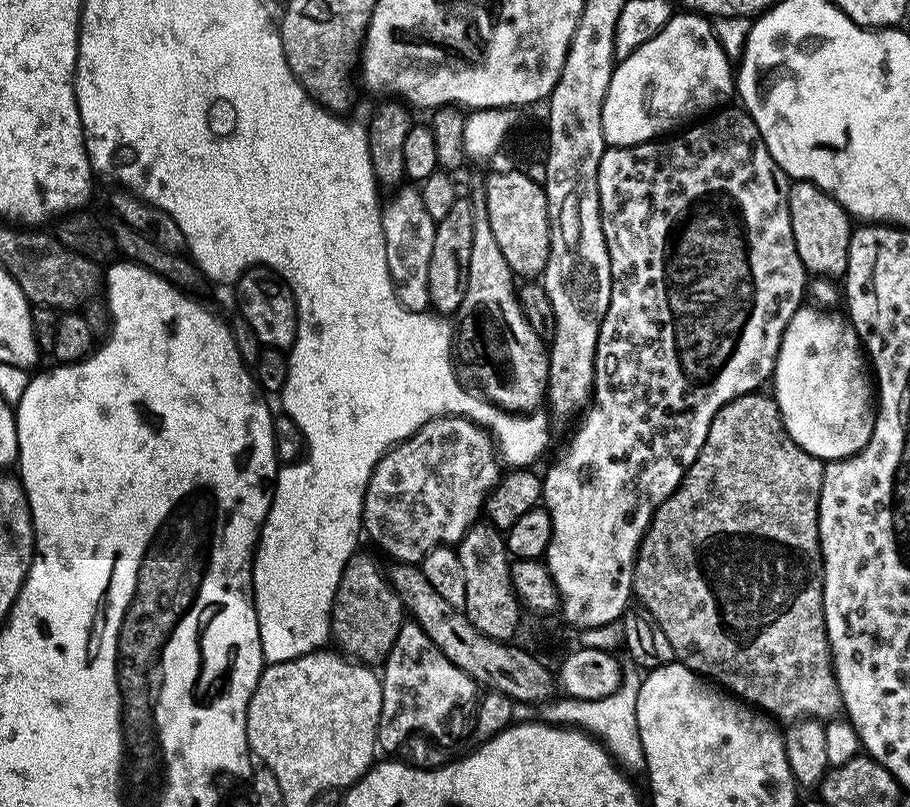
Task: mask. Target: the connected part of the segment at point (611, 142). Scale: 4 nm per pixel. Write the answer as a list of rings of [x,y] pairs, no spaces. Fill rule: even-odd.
[[[700,14],[684,15],[688,16],[673,15],[667,26],[654,34],[654,38],[650,38],[650,42],[638,46],[638,50],[623,57],[613,68],[610,86],[606,90],[602,106],[602,134],[605,145],[629,148],[635,144],[646,144],[657,138],[667,137],[671,133],[668,131],[675,124],[691,125],[697,118],[727,105],[731,96],[733,99],[734,64],[733,61],[732,64],[728,61],[715,30],[708,25],[711,23]]]

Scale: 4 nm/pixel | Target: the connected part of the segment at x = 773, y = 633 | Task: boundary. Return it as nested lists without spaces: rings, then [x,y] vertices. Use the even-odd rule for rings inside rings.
[[[760,390],[747,392],[745,396],[739,396],[730,402],[726,402],[718,410],[718,414],[714,414],[714,418],[710,422],[710,430],[706,434],[706,442],[702,442],[702,450],[698,450],[698,458],[689,468],[684,469],[682,482],[668,495],[666,502],[662,502],[657,506],[656,513],[648,524],[648,529],[644,531],[644,536],[640,539],[640,548],[636,551],[636,565],[632,571],[632,591],[639,607],[646,609],[654,618],[654,622],[658,622],[658,626],[662,626],[662,634],[666,634],[666,639],[670,641],[670,646],[674,646],[676,660],[681,664],[685,664],[690,670],[694,670],[700,676],[731,692],[733,696],[755,706],[757,709],[763,710],[773,718],[779,718],[781,721],[784,719],[792,720],[788,722],[796,722],[799,721],[796,720],[799,716],[832,718],[841,711],[842,705],[838,682],[836,681],[836,672],[832,669],[832,650],[828,647],[828,635],[824,625],[824,559],[820,553],[820,491],[822,490],[825,461],[819,460],[817,456],[810,455],[806,450],[802,450],[802,446],[798,446],[798,442],[794,442],[794,438],[790,438],[790,434],[780,417],[780,411],[775,399],[771,395],[763,396],[762,393],[763,391]]]

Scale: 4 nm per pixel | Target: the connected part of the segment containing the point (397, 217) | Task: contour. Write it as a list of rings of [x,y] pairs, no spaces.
[[[401,187],[389,204],[382,208],[380,221],[386,238],[386,262],[390,266],[390,278],[396,291],[396,297],[411,312],[429,311],[430,290],[430,250],[434,250],[434,234],[436,221],[426,214],[426,206],[422,206],[422,198],[415,187]]]

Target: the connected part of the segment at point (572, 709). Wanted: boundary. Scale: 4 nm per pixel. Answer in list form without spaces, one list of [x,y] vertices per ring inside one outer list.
[[[625,679],[618,686],[618,690],[614,690],[614,694],[610,694],[606,698],[567,702],[568,704],[553,703],[551,705],[551,707],[553,706],[551,723],[556,726],[571,726],[591,734],[608,749],[608,754],[613,761],[619,762],[621,765],[628,764],[631,760],[639,761],[644,754],[638,734],[638,714],[636,713],[639,689],[639,679]]]

